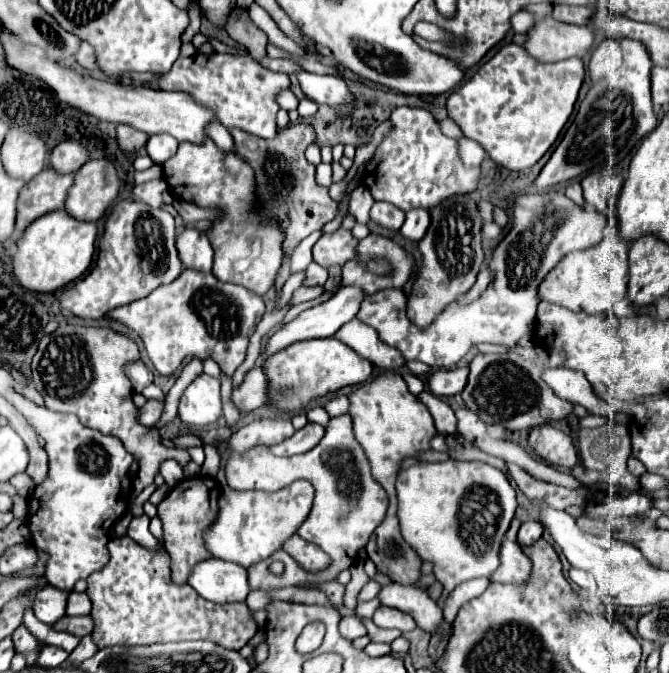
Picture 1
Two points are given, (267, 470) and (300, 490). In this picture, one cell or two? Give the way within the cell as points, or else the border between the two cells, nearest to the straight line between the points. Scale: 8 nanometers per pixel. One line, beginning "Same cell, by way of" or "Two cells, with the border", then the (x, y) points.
Two cells, with the border (248, 490), (274, 493), (283, 490), (283, 487), (291, 486), (296, 480), (307, 480), (314, 487), (315, 490), (313, 504), (310, 513), (307, 517)

